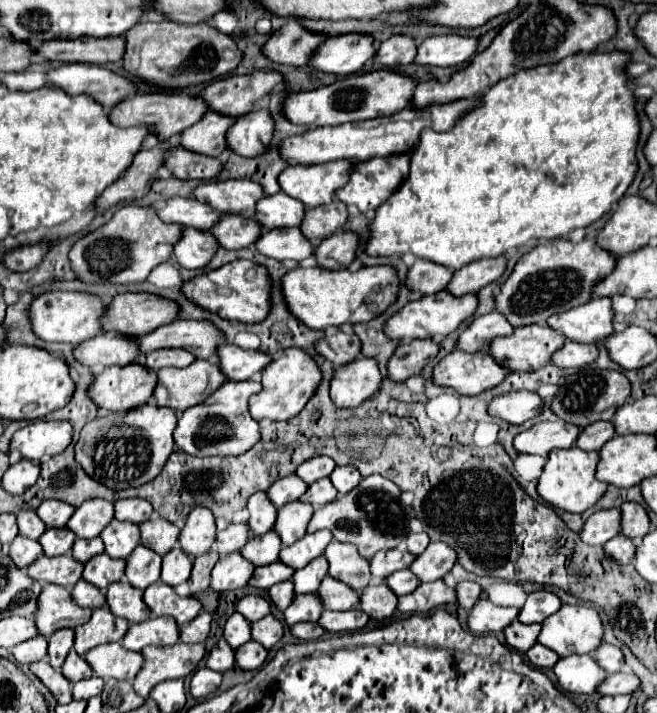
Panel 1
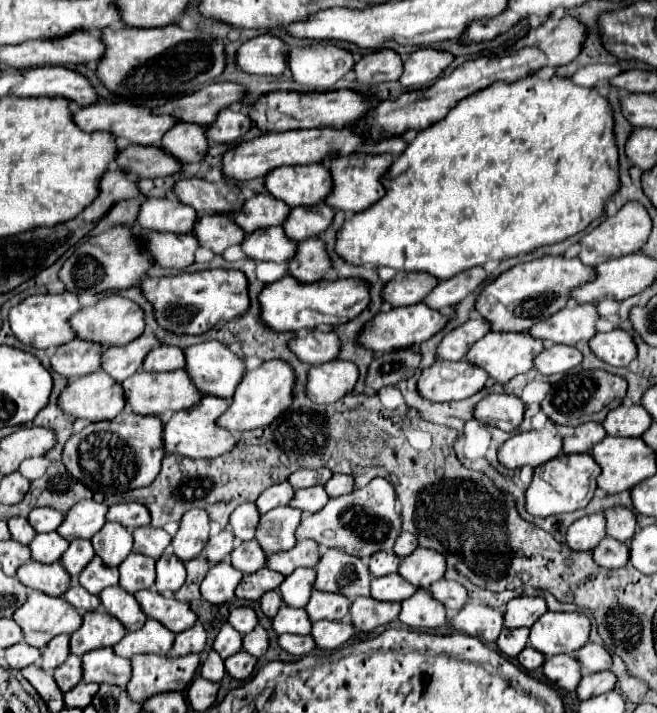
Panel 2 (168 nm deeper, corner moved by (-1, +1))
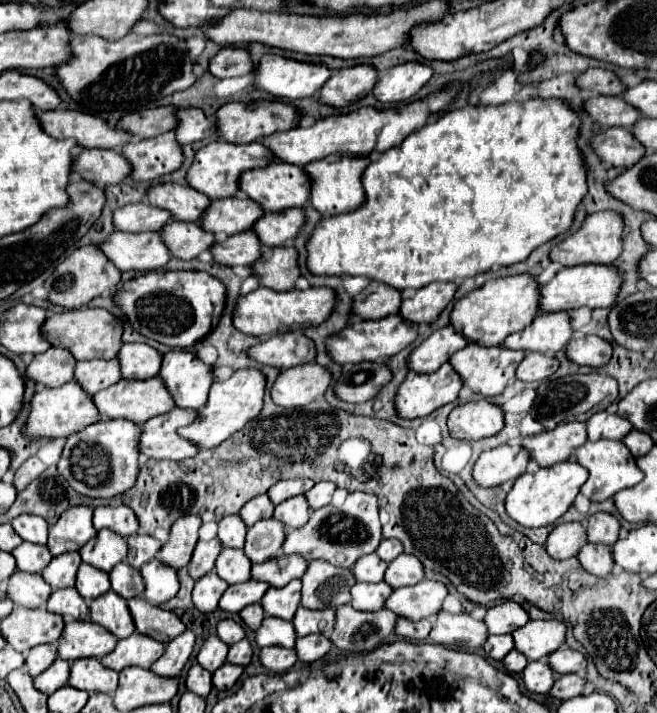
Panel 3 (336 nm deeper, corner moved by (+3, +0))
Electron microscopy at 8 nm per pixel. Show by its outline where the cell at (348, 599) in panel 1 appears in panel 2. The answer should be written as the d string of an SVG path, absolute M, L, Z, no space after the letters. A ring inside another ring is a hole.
M313 590L311 600L305 606L305 612L309 614L311 622L317 622L317 620L341 622L349 614L349 600L345 596L337 596L337 594Z

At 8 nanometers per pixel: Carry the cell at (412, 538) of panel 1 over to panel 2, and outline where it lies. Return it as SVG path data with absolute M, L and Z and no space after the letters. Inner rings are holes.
M401 532L399 538L395 540L395 546L393 546L393 552L399 556L399 558L405 558L409 556L413 550L417 548L417 538L409 532Z

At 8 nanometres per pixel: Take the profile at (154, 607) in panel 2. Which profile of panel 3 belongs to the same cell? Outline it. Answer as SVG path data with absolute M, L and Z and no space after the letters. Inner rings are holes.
M131 597L127 601L127 605L133 615L137 631L141 631L143 635L149 635L161 643L169 643L171 639L175 639L177 635L181 635L187 629L185 623L173 611L155 607L141 597Z

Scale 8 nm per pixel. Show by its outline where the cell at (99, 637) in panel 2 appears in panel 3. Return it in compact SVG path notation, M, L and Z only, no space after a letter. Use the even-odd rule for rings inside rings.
M91 619L71 621L65 625L63 635L59 637L59 657L65 661L75 661L81 657L103 657L115 645L117 637L103 629Z

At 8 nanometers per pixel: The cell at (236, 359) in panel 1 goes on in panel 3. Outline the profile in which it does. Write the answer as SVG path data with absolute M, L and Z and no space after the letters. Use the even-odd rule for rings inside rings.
M169 351L163 355L163 365L161 365L161 373L159 377L165 381L165 387L169 389L171 397L175 399L177 407L189 407L189 409L201 409L207 403L209 397L209 389L215 381L213 375L213 367L203 363L193 351Z

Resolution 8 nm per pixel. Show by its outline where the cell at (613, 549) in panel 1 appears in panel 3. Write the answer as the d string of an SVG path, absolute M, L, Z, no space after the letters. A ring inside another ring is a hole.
M585 543L577 557L579 557L581 567L585 571L597 575L597 577L609 575L611 569L613 569L613 565L615 565L611 547L603 545L603 543Z

